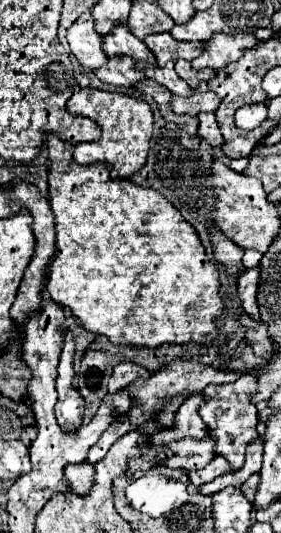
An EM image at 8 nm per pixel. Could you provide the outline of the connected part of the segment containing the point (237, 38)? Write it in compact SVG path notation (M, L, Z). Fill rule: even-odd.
M215 34L211 42L205 42L205 50L199 58L195 58L191 64L195 70L211 68L221 70L231 62L237 62L247 50L257 46L257 38L253 34Z

